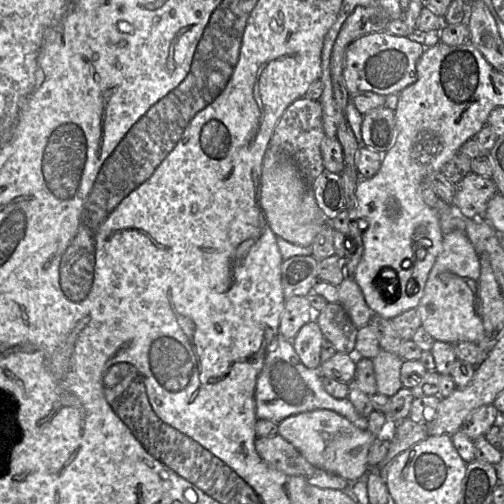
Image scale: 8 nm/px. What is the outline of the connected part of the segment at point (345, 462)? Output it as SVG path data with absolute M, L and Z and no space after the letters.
M317 409L289 416L278 423L277 433L290 442L310 464L351 483L365 478L371 471L367 456L377 436L368 429L358 428L335 411Z

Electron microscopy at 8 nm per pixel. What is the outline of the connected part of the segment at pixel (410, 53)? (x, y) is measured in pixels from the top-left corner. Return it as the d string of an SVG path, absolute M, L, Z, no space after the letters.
M386 31L366 34L354 40L344 58L344 81L350 96L371 91L380 95L399 94L417 80L416 64L425 50L418 40Z

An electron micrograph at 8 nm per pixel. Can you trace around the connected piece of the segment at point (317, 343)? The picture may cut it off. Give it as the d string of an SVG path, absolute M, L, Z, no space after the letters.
M313 319L302 326L292 340L294 350L306 368L319 370L321 364L320 352L324 339L318 323Z

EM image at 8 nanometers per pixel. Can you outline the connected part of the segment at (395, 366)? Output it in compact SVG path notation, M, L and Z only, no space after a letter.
M383 349L372 358L378 393L391 397L403 386L400 379L403 361L399 355Z

